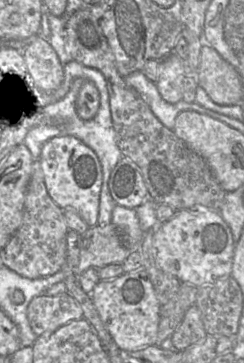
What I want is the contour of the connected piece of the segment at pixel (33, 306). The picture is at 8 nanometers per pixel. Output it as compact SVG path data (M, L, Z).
M68 294L34 297L27 309L28 320L34 333L39 336L59 327L83 319L83 311L77 301Z

